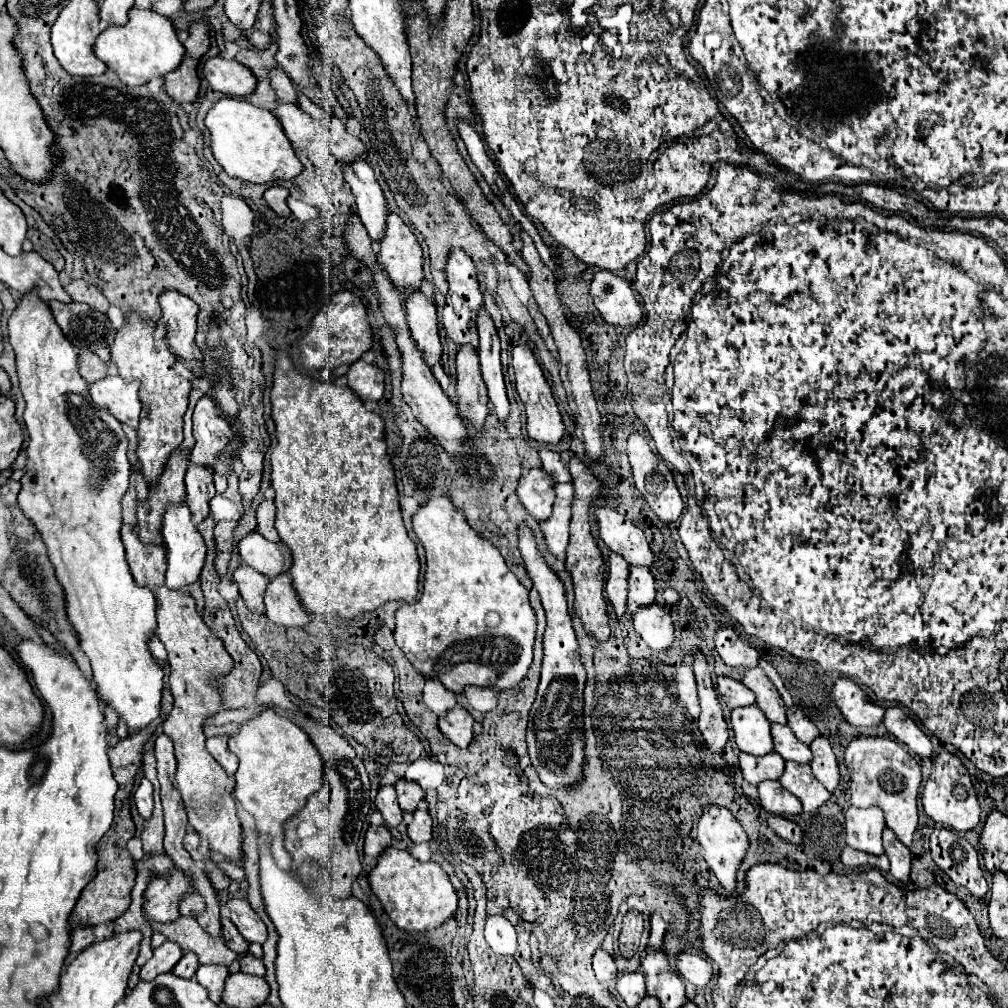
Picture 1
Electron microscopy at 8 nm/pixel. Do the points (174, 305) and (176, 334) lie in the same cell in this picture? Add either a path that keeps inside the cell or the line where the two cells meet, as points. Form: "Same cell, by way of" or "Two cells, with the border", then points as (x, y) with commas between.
Same cell, by way of (173, 324)

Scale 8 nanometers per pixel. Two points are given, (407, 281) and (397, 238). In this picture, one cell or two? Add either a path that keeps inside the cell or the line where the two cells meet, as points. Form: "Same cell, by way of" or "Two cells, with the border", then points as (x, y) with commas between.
Same cell, by way of (407, 259)

